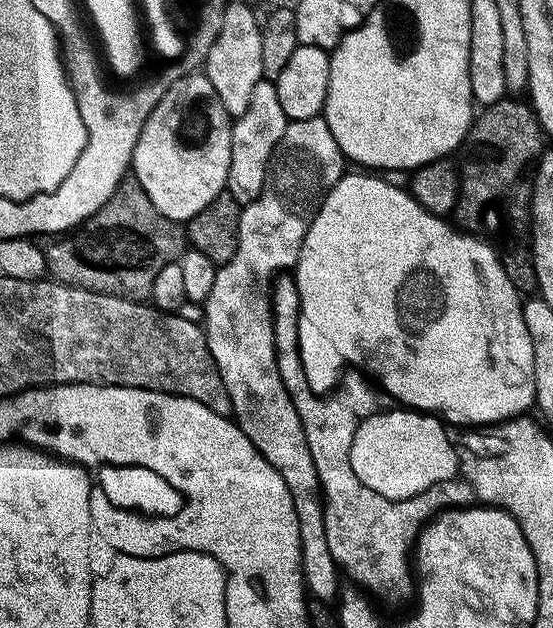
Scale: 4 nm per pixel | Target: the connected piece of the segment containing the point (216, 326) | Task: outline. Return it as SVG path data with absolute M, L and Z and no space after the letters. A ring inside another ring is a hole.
M325 117L290 123L270 161L270 175L264 192L242 211L236 256L219 269L216 288L212 288L212 296L204 303L208 348L220 368L224 388L228 388L228 396L232 396L233 421L272 468L284 476L284 484L288 484L288 492L292 492L296 516L300 520L306 585L317 601L327 604L339 597L344 582L332 556L332 548L328 548L326 503L322 481L316 472L316 460L312 460L312 448L308 448L300 412L280 376L272 291L276 276L297 267L312 219L320 212L327 193L336 188L347 170L348 159L340 144L336 144L336 136L332 136L332 128L328 128Z

